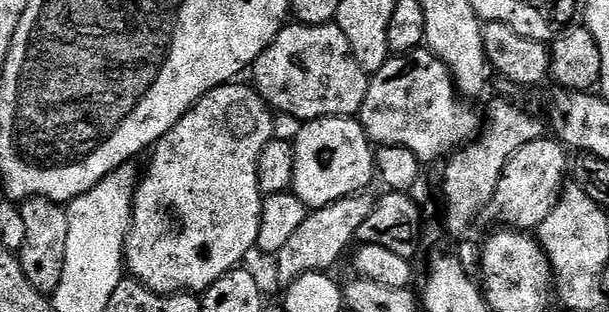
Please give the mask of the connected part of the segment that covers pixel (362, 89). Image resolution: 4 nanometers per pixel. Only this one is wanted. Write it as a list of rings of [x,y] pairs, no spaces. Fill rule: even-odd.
[[[288,23],[284,25],[283,30],[271,40],[269,47],[264,49],[263,54],[255,60],[255,64],[252,65],[249,70],[249,77],[252,77],[250,80],[253,82],[255,92],[267,102],[268,106],[270,106],[276,114],[288,113],[304,123],[315,121],[319,117],[355,117],[356,114],[358,114],[359,108],[365,103],[367,82],[369,80],[369,74],[361,68],[357,63],[357,59],[351,54],[349,39],[345,39],[345,31],[341,31],[341,27],[334,23],[329,25],[300,25],[298,23]]]

